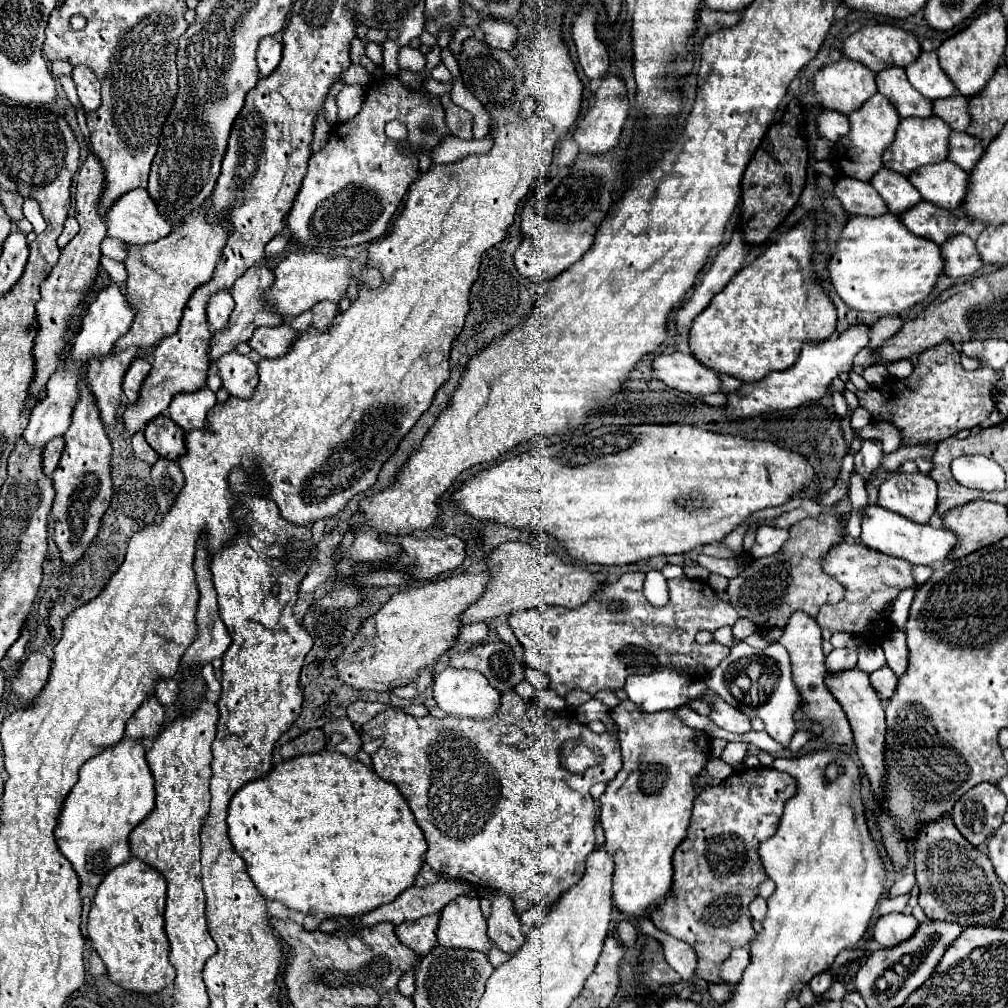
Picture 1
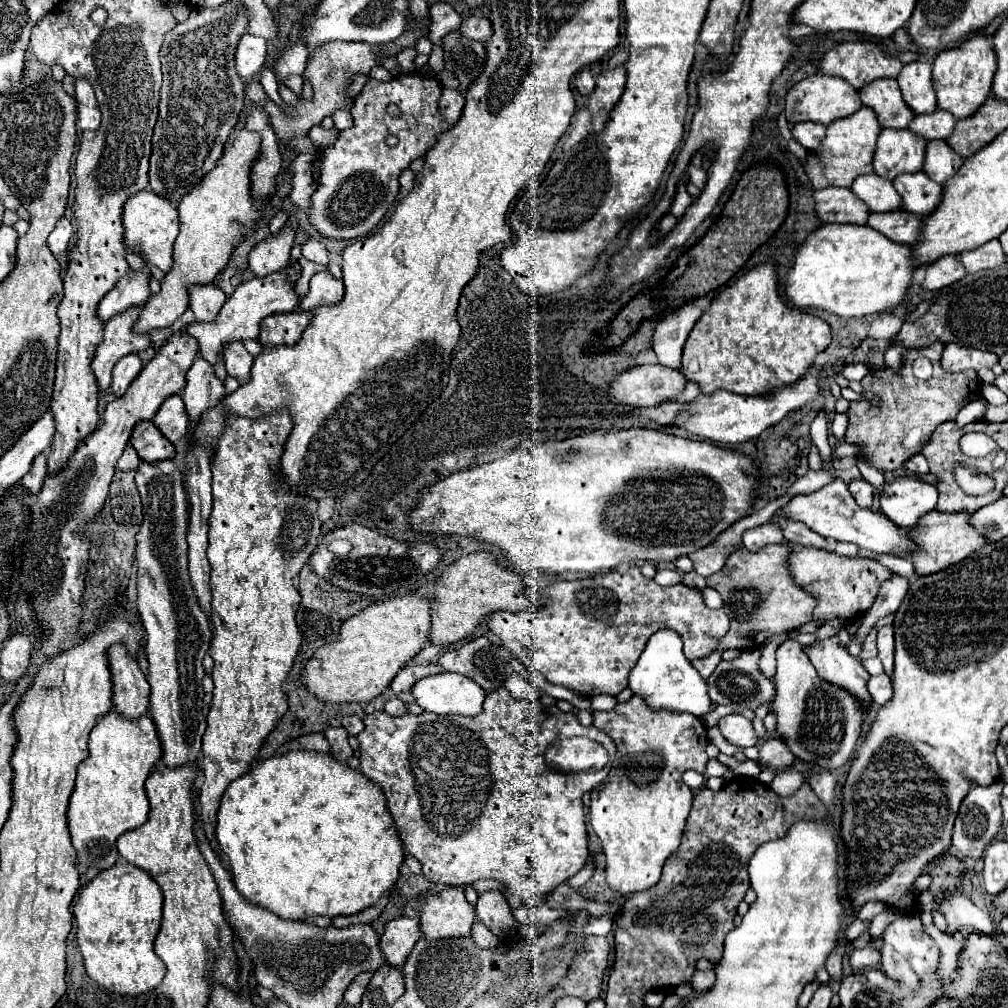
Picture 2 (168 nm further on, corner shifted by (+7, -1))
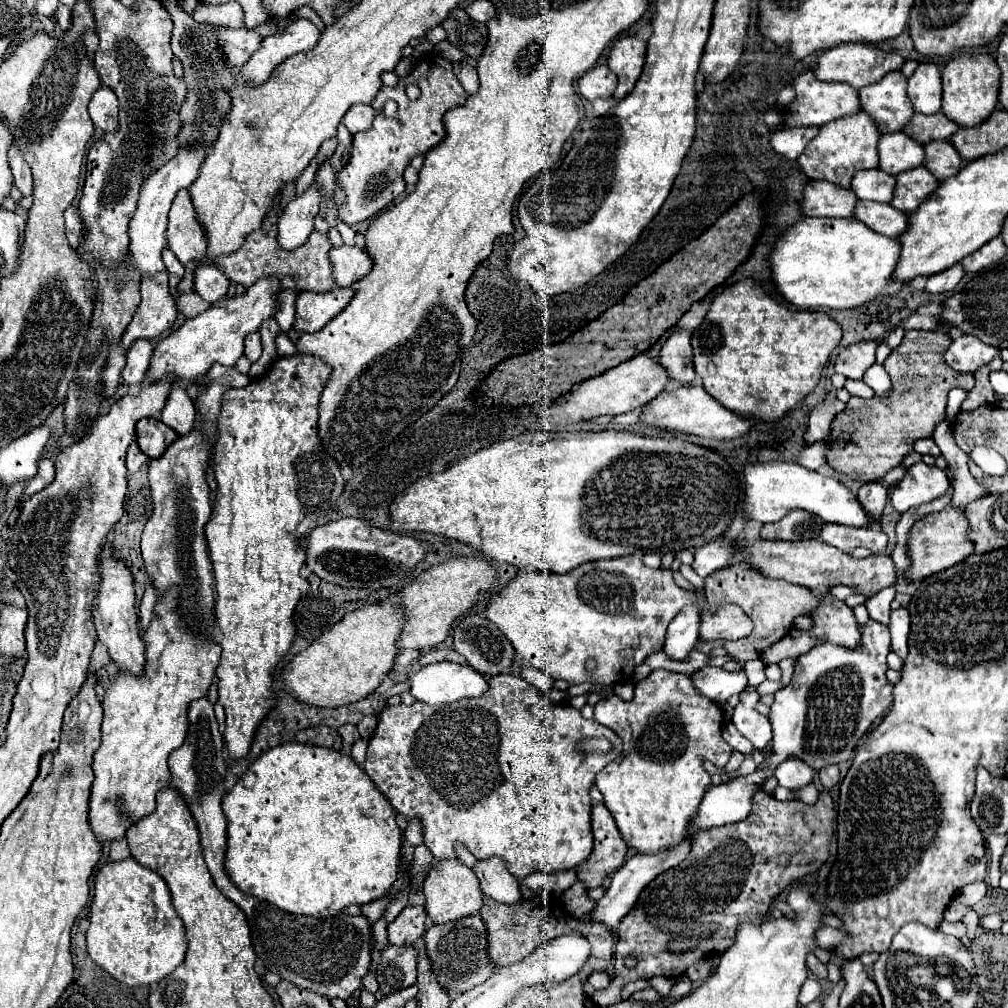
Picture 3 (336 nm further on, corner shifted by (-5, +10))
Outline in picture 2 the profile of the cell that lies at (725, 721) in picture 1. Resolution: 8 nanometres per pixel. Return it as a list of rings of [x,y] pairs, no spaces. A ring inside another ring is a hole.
[[[729,714],[719,720],[719,730],[727,740],[733,740],[739,746],[755,746],[757,734],[751,726],[751,720],[747,720],[741,714]]]

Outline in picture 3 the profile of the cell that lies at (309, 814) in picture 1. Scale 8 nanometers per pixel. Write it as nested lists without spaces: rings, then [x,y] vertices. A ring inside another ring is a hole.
[[[283,743],[267,753],[263,753],[257,761],[251,763],[247,773],[235,783],[235,787],[223,797],[223,813],[227,817],[227,853],[225,853],[225,869],[233,885],[247,895],[253,895],[261,901],[267,901],[287,913],[295,915],[313,915],[313,917],[329,917],[337,915],[343,907],[349,905],[365,905],[389,893],[391,885],[399,873],[399,851],[401,851],[401,829],[395,823],[395,811],[389,801],[375,789],[373,781],[365,775],[363,769],[355,765],[355,761],[347,755],[341,755],[333,749],[303,745],[303,743]]]

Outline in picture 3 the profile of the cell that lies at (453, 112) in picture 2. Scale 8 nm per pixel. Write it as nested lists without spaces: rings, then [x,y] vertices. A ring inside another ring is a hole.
[[[467,61],[453,63],[453,67],[455,67],[455,75],[457,75],[457,79],[461,81],[463,89],[467,91],[467,95],[473,95],[473,93],[477,93],[477,89],[479,89],[477,69],[475,69],[475,67],[471,67]]]

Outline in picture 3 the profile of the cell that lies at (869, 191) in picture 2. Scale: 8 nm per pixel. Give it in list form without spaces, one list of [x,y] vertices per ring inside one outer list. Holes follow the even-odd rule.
[[[881,169],[857,171],[851,183],[851,189],[859,199],[891,203],[893,189],[895,189],[895,177],[889,173],[883,173]]]

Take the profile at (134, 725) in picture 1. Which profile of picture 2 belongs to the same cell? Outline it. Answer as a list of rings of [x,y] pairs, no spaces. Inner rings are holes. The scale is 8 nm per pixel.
[[[121,644],[109,648],[109,664],[113,674],[113,706],[125,720],[139,720],[149,710],[151,688],[137,660],[127,654]]]

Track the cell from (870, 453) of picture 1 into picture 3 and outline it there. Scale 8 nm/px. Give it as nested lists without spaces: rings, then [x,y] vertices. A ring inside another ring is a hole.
[[[869,483],[859,489],[857,499],[861,501],[861,507],[869,513],[869,517],[873,517],[873,521],[879,521],[887,503],[887,489],[881,487],[881,483]]]

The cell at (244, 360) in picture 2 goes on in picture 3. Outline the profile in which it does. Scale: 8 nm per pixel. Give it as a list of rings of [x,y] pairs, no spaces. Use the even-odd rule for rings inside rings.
[[[251,333],[245,337],[245,357],[249,361],[257,361],[261,357],[261,337],[259,333]]]

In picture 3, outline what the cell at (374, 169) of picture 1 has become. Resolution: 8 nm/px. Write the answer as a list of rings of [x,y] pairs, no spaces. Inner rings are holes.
[[[433,57],[427,61],[419,61],[417,67],[403,79],[399,79],[397,87],[381,87],[377,97],[373,99],[375,121],[373,127],[365,133],[353,135],[353,151],[349,163],[339,173],[339,185],[347,193],[347,203],[339,209],[339,219],[347,225],[361,223],[387,205],[391,205],[405,191],[403,169],[415,155],[425,155],[429,149],[439,145],[445,139],[445,123],[443,115],[447,109],[463,105],[467,99],[465,89],[455,77],[451,61],[443,57]],[[407,85],[417,85],[421,89],[421,97],[417,101],[409,101],[405,95]],[[385,101],[397,101],[397,117],[389,119],[383,115]]]

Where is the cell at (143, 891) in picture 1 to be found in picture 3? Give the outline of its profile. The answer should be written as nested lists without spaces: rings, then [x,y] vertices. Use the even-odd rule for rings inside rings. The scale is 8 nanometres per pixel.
[[[133,857],[99,869],[89,919],[87,953],[119,983],[129,987],[151,985],[183,963],[187,951],[185,927],[171,905],[167,883]]]

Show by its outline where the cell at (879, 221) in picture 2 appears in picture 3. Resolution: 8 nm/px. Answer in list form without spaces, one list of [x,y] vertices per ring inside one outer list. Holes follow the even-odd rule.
[[[859,201],[855,207],[853,219],[869,225],[875,233],[885,237],[899,237],[907,229],[907,215],[899,209],[893,209],[887,203]]]

